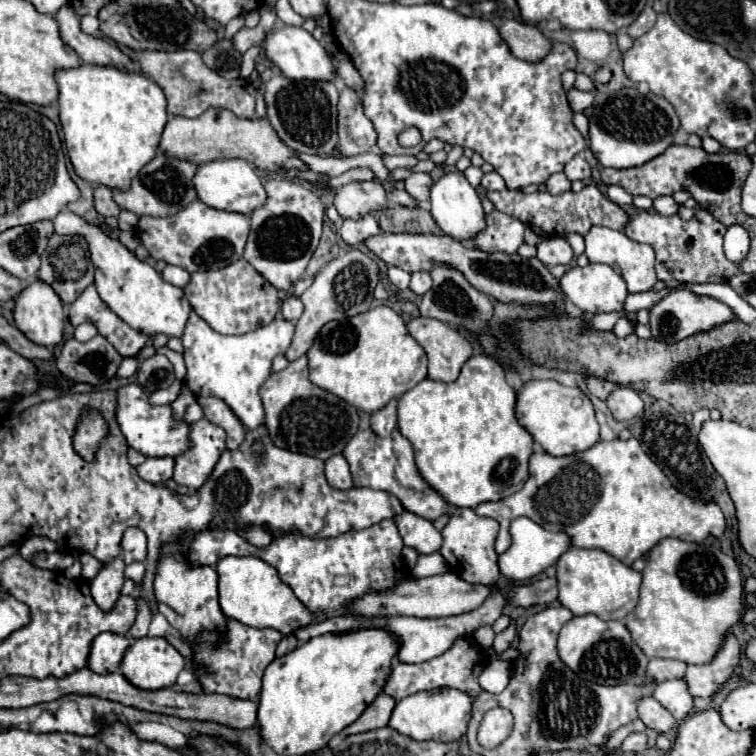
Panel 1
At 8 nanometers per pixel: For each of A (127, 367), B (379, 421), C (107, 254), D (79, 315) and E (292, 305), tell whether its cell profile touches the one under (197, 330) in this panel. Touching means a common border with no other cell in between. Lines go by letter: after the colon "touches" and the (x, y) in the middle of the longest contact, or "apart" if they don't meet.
A: apart
B: apart
C: touches (186, 324)
D: apart
E: touches (286, 319)

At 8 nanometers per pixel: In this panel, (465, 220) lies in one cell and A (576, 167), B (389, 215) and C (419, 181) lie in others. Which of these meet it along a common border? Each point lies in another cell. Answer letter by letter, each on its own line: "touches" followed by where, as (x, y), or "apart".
A: apart
B: touches (434, 219)
C: touches (429, 192)

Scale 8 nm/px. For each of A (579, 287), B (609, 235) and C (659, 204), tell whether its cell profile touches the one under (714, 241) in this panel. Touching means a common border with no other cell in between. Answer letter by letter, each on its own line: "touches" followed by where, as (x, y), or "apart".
A: apart
B: touches (649, 246)
C: touches (664, 215)

